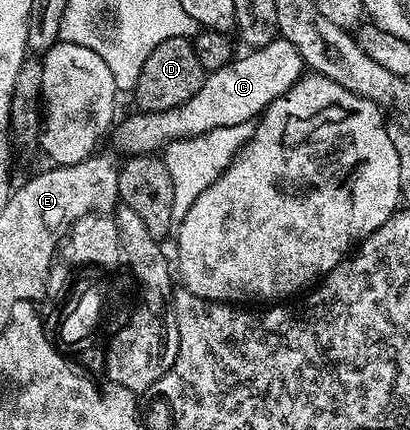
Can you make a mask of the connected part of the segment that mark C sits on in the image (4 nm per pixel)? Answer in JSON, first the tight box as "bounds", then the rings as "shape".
{"bounds":[115,36,305,156],"shape":[[[282,36],[274,38],[269,44],[257,50],[247,52],[248,56],[232,59],[232,62],[215,71],[210,71],[203,80],[203,86],[185,104],[177,108],[167,109],[161,113],[149,113],[147,111],[134,112],[127,120],[118,123],[115,134],[115,142],[118,148],[125,152],[124,155],[134,156],[136,154],[156,153],[168,143],[181,138],[194,138],[197,135],[212,131],[213,128],[225,126],[237,126],[250,121],[254,121],[268,104],[279,99],[281,95],[287,94],[289,88],[303,76],[305,67],[303,58],[297,52],[297,48]]]}

